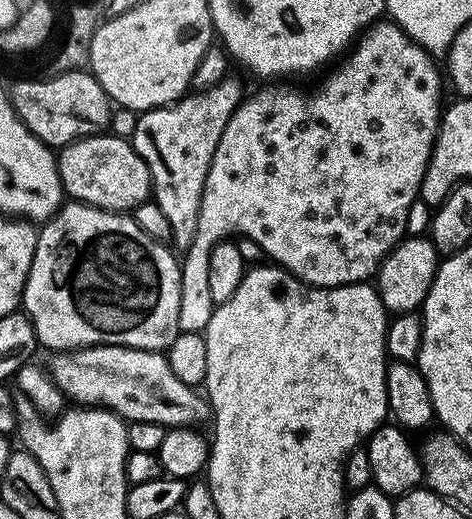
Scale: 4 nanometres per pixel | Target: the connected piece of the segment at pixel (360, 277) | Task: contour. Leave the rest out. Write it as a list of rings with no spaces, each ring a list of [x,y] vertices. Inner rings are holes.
[[[377,21],[355,40],[354,46],[347,52],[348,60],[345,63],[337,62],[335,64],[337,67],[313,91],[299,91],[296,87],[287,87],[284,81],[272,81],[269,82],[272,83],[269,87],[260,87],[253,95],[251,92],[241,99],[230,121],[226,121],[226,129],[222,129],[222,141],[218,141],[218,149],[214,149],[214,157],[210,161],[210,169],[204,182],[202,205],[198,213],[198,229],[194,233],[194,241],[183,252],[184,259],[182,255],[178,309],[178,325],[181,331],[202,333],[206,325],[210,325],[210,317],[214,310],[208,276],[210,253],[214,245],[231,240],[233,237],[243,237],[247,242],[257,243],[273,264],[283,267],[292,275],[297,275],[311,287],[348,287],[351,283],[363,283],[375,276],[382,260],[400,244],[401,239],[405,238],[407,231],[404,230],[408,227],[412,206],[417,206],[420,198],[422,177],[432,156],[436,132],[440,130],[442,114],[440,71],[436,68],[435,61],[424,51],[427,50],[421,44],[415,43],[397,23]]]

